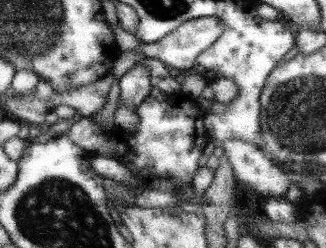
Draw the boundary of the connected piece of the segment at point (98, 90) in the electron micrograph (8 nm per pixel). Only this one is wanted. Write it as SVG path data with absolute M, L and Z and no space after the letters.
M112 72L98 78L95 82L76 86L63 92L52 92L49 97L49 106L52 110L57 106L68 106L75 110L78 117L90 117L102 109L107 98L110 86L116 78Z

